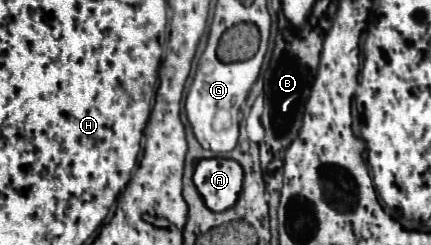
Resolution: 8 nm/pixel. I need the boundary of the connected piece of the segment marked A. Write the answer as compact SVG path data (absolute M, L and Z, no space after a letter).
M230 158L200 160L194 172L194 184L206 206L214 212L224 212L236 204L236 196L242 190L242 178L242 166Z

